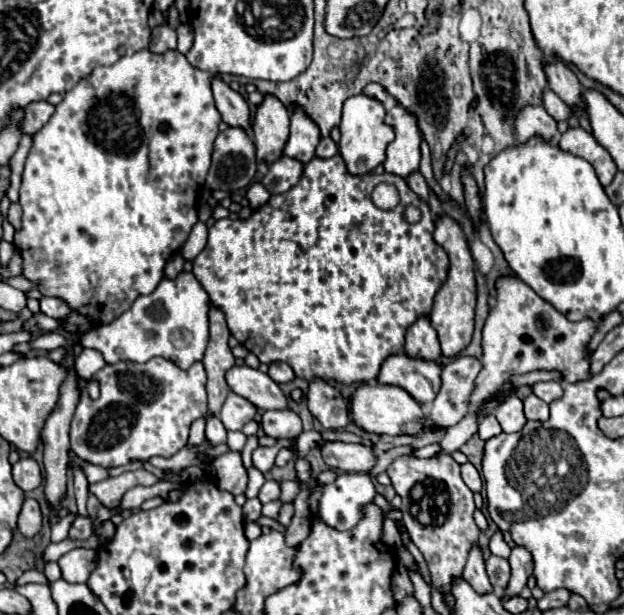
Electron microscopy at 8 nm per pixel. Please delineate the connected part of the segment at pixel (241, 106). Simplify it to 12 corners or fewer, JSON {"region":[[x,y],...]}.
{"region":[[212,79],[222,121],[252,137],[250,107],[224,81]]}

